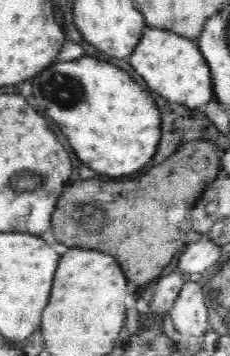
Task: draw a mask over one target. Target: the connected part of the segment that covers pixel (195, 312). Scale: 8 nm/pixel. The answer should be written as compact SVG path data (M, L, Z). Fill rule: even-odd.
M190 279L182 286L169 314L175 329L184 339L188 336L201 336L207 332L210 325L208 306L200 281Z

